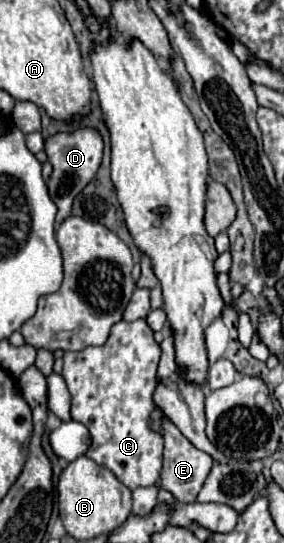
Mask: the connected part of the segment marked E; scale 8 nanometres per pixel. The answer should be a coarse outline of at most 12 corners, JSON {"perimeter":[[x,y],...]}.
{"perimeter":[[153,410],[165,440],[161,486],[181,504],[195,502],[211,456]]}

